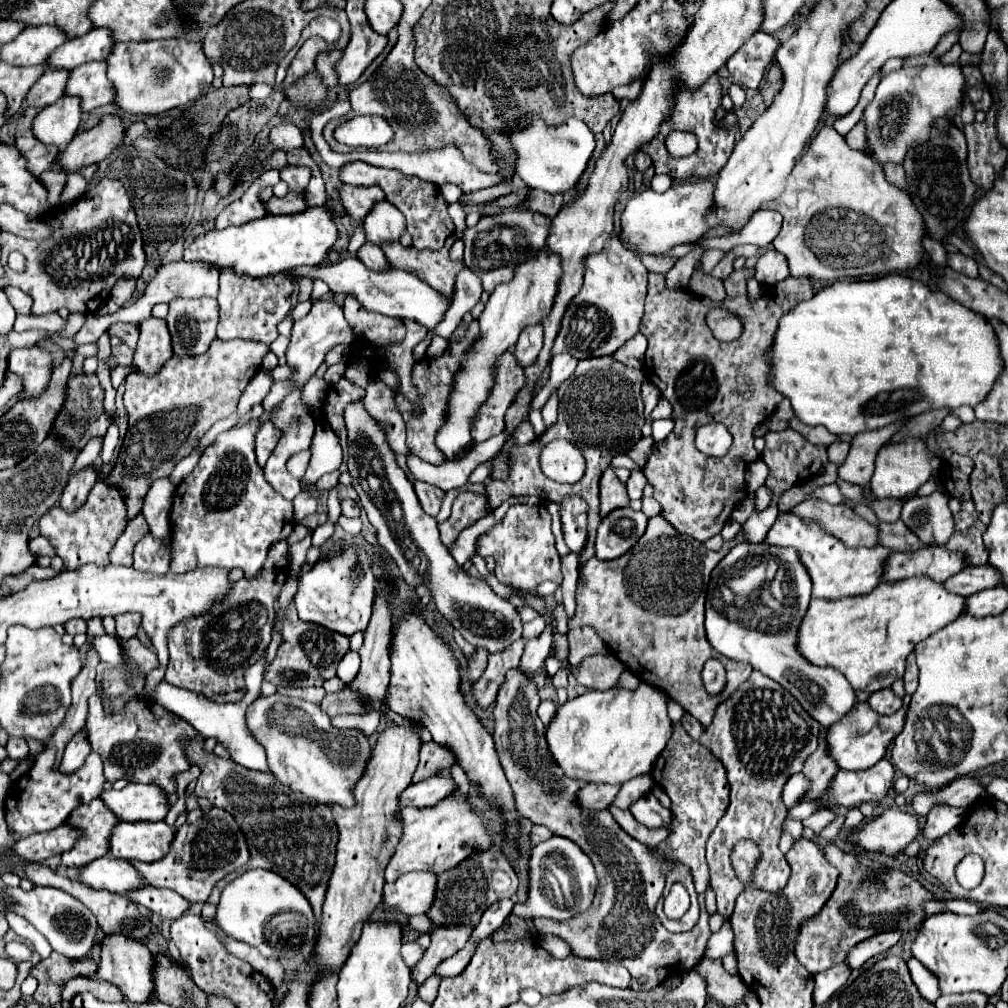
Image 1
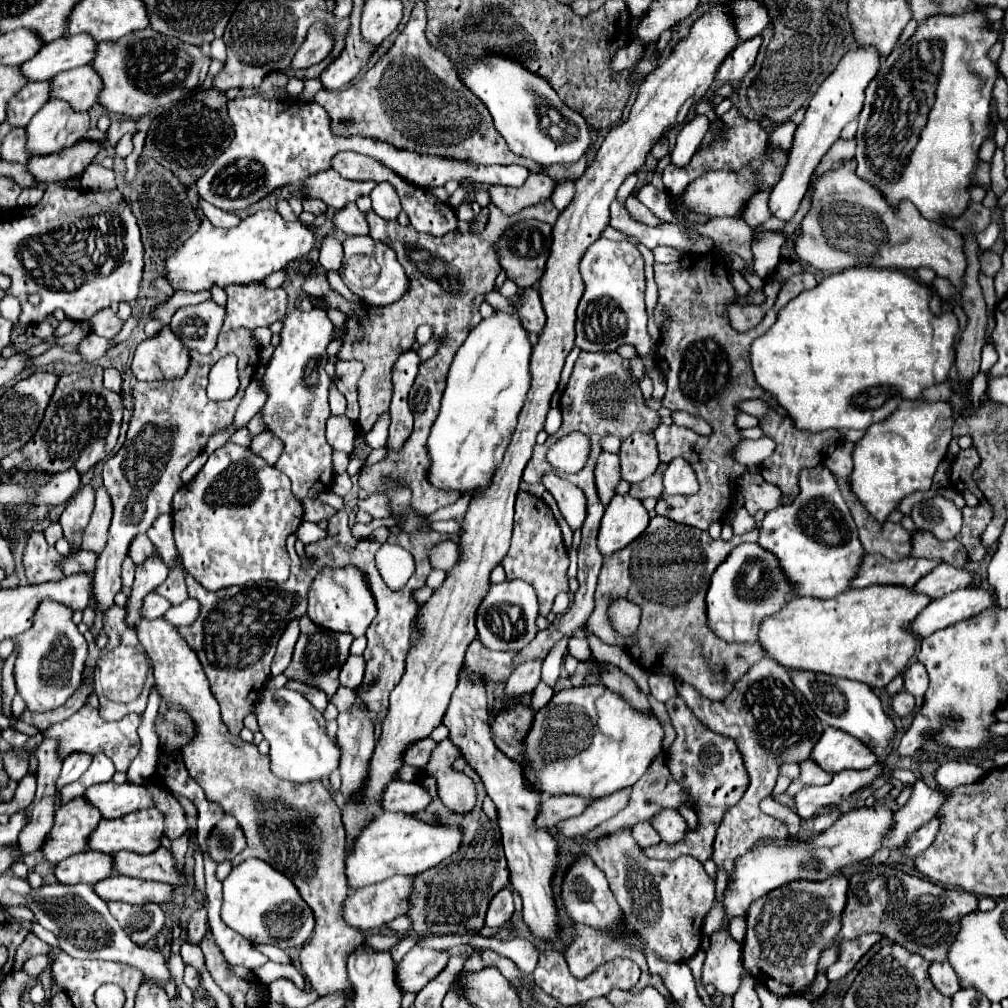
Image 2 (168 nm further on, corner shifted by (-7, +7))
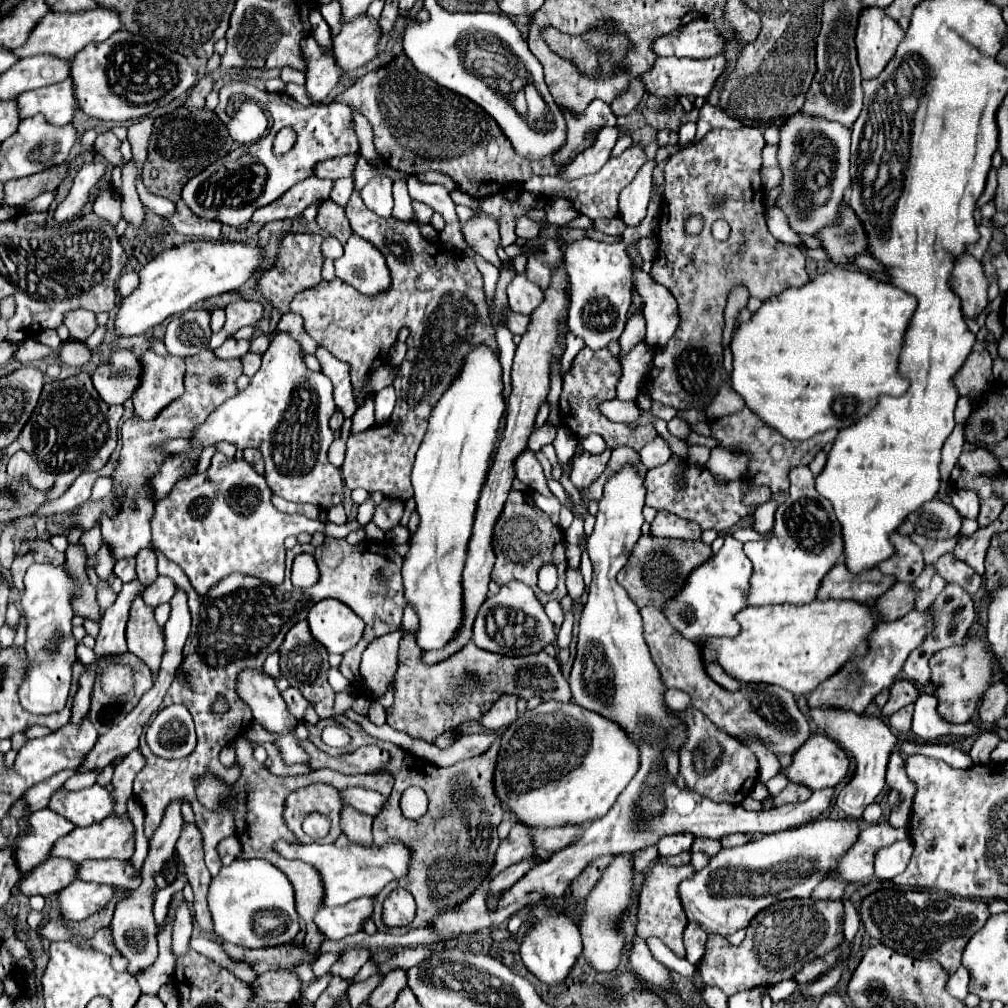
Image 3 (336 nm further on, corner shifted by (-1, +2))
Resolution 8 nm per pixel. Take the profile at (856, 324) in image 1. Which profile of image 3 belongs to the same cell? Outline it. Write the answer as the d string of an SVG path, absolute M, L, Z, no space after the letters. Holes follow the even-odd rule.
M835 267L833 271L827 271L819 277L815 277L813 281L809 281L805 287L799 287L799 289L785 289L785 293L765 301L753 315L747 323L741 323L733 335L733 341L731 341L731 351L733 351L733 373L731 373L731 381L733 381L733 389L745 399L747 407L749 409L755 409L755 413L767 423L771 425L773 429L777 429L785 439L789 441L807 441L811 439L813 435L817 433L823 433L831 427L837 427L837 429L845 429L849 425L855 425L857 419L863 419L867 417L873 407L877 405L879 397L881 395L901 395L909 389L909 381L905 381L899 373L899 353L903 349L903 337L905 337L905 331L911 323L911 317L917 309L917 301L913 295L905 293L903 289L887 283L887 281L881 281L881 279L875 279L867 273L861 273L861 271L849 271L847 267Z

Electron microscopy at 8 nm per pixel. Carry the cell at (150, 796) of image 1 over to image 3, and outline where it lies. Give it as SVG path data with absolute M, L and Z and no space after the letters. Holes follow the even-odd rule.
M95 783L81 791L57 791L49 801L49 809L73 821L75 827L89 827L115 813L115 799L111 791Z

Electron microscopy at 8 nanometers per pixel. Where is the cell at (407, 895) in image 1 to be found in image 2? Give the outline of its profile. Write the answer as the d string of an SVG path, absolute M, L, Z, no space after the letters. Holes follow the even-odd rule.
M393 876L385 882L361 888L361 890L353 890L347 900L343 902L343 920L345 924L351 924L353 928L359 928L361 932L367 932L371 928L379 928L387 922L391 922L397 916L403 916L409 910L407 898L411 894L411 884L413 884L413 876Z

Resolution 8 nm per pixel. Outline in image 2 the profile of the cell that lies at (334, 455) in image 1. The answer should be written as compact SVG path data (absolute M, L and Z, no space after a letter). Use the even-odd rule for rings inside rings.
M331 416L327 420L327 442L333 446L333 450L351 452L353 450L353 438L355 438L357 424L351 424L347 416Z

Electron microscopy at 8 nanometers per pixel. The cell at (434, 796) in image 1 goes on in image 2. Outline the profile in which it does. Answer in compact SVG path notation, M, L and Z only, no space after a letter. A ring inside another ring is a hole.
M393 780L391 784L387 784L381 796L381 810L413 814L423 810L429 802L431 802L429 792L423 790L417 782Z

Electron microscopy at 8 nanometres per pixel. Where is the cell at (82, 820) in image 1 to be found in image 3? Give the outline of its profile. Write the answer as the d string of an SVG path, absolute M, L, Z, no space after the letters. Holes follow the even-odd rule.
M39 809L31 813L29 823L33 825L33 833L29 833L29 837L21 837L21 841L15 839L9 843L9 847L17 847L17 861L23 873L29 873L47 861L51 857L53 845L75 829L71 821L59 813L53 813L51 809Z

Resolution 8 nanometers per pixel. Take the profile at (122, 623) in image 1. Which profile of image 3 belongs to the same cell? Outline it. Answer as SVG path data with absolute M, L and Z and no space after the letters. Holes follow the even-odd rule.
M157 577L145 591L143 591L143 601L149 607L157 607L161 603L167 603L175 595L175 585L169 577Z

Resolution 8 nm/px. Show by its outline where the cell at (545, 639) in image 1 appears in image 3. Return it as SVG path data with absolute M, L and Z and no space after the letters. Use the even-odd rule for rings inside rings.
M517 695L499 697L493 707L481 717L481 725L489 731L501 731L501 727L509 727L517 719Z

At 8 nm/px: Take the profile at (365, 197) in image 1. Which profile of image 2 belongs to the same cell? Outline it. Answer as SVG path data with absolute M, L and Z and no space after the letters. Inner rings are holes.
M335 170L319 172L309 176L301 188L303 198L319 198L327 206L343 208L349 200L357 200L363 194L369 194L375 188L375 182L359 182L359 180L345 180Z

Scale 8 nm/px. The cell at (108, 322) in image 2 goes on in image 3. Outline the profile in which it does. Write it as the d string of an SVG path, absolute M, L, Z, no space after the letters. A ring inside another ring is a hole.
M77 309L65 317L65 325L71 331L71 339L85 341L97 329L97 315L93 311Z

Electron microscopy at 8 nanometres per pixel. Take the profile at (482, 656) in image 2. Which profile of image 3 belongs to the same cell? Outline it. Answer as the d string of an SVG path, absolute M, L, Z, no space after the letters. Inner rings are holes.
M403 635L399 645L399 669L395 673L395 703L387 709L387 723L393 729L433 741L445 731L455 731L465 721L477 721L505 693L523 699L539 695L543 701L555 699L561 703L571 699L571 689L559 671L559 663L545 651L525 657L507 657L483 651L469 641L445 663L423 665L421 649L413 635Z

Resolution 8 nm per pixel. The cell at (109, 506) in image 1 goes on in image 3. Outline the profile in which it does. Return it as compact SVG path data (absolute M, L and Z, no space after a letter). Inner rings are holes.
M99 523L93 525L91 529L87 529L87 533L81 535L81 545L85 547L87 555L93 555L93 553L99 551L99 547L101 547L101 527L99 527Z

